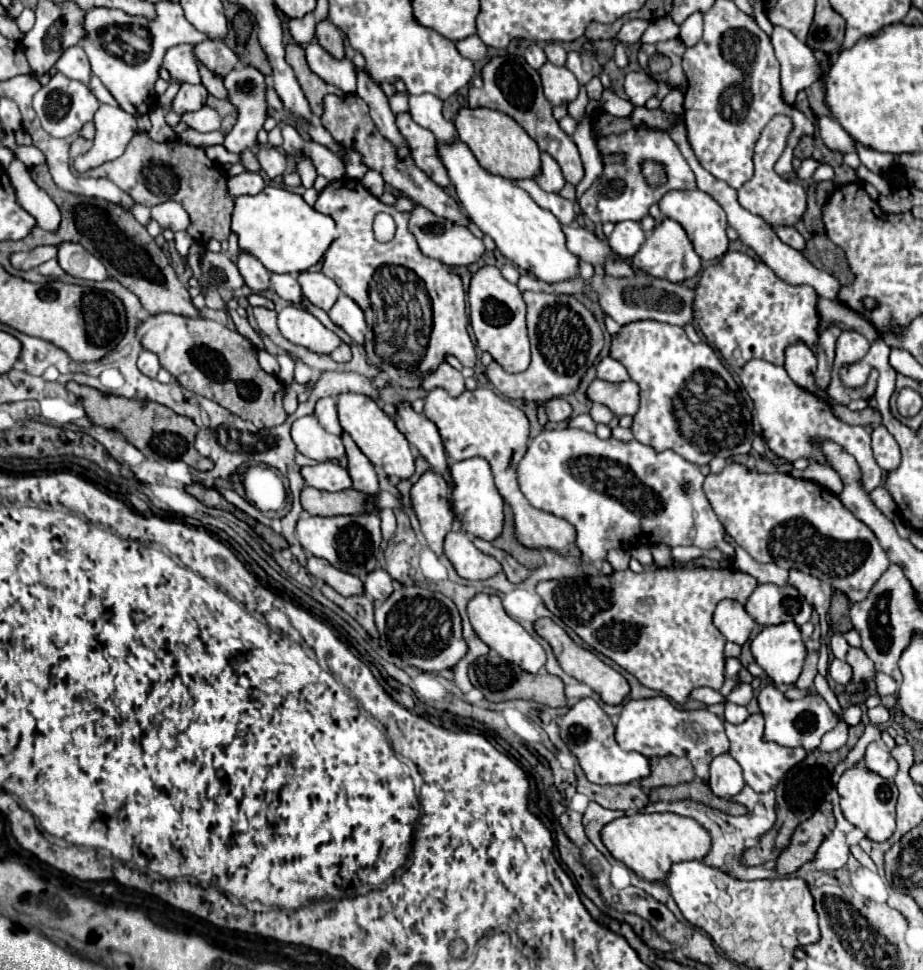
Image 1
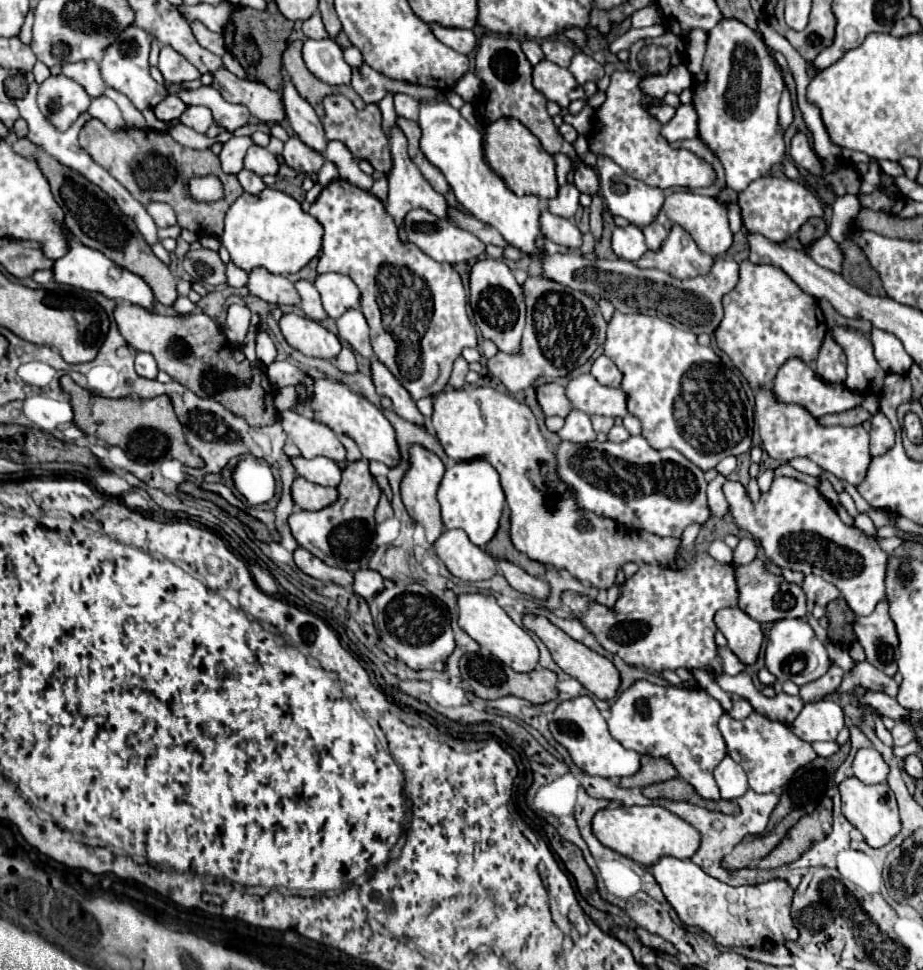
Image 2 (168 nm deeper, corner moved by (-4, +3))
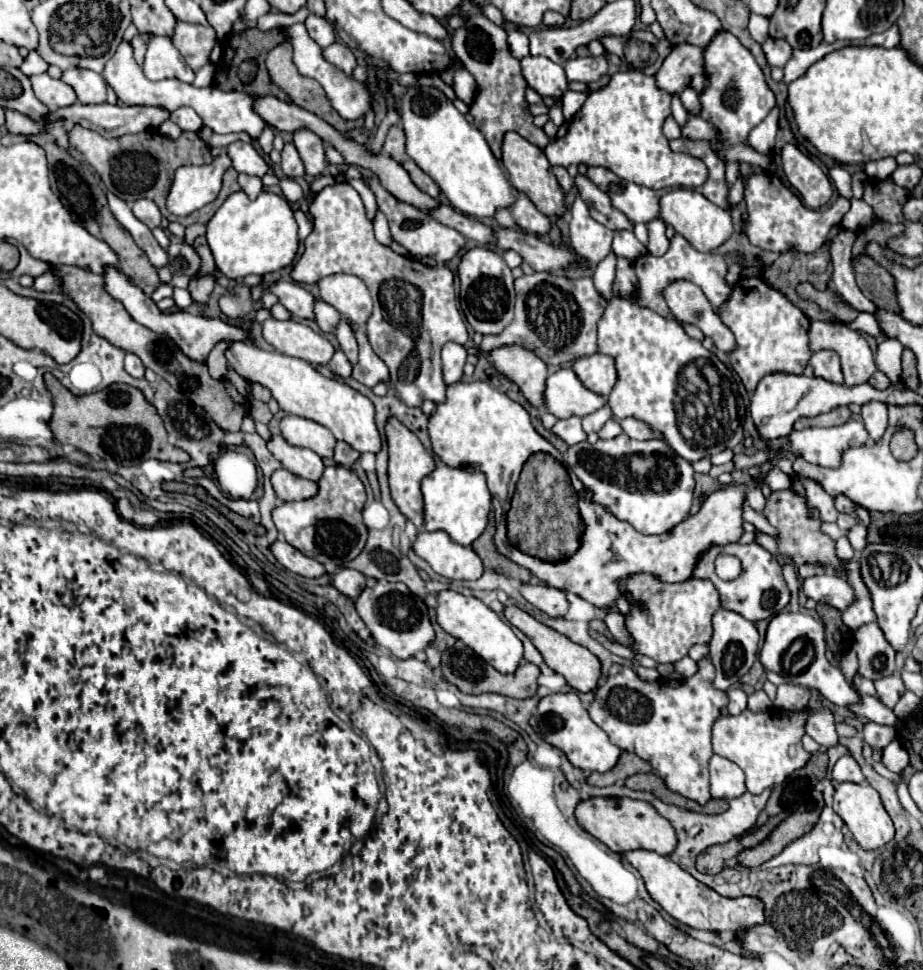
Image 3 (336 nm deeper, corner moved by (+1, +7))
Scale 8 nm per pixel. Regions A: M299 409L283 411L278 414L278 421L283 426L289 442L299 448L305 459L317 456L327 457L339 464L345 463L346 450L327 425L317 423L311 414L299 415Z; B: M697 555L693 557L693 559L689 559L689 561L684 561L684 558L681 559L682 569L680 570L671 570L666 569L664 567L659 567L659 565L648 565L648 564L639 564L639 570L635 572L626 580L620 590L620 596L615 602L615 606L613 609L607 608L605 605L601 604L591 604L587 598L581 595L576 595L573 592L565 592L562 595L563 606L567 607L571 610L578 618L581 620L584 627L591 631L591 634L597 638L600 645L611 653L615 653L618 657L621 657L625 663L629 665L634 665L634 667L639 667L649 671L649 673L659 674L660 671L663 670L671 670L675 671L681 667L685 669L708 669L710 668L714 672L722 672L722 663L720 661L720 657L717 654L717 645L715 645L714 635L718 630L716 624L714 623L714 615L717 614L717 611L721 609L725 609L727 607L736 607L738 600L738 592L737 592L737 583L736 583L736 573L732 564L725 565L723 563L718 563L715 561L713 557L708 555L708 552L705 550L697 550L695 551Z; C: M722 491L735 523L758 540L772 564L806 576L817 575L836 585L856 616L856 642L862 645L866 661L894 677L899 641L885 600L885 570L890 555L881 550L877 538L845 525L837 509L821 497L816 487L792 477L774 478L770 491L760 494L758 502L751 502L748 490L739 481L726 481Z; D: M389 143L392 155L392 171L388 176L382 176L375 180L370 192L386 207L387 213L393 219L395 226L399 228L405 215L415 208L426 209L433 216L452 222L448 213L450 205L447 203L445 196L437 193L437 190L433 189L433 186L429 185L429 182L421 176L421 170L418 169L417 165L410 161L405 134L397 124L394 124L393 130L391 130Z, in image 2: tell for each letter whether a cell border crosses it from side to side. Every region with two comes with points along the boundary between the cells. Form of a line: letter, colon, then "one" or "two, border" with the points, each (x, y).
A: one
B: one
C: two, border (884, 600), (869, 614), (856, 616)
D: two, border (388, 176), (387, 192), (386, 208)

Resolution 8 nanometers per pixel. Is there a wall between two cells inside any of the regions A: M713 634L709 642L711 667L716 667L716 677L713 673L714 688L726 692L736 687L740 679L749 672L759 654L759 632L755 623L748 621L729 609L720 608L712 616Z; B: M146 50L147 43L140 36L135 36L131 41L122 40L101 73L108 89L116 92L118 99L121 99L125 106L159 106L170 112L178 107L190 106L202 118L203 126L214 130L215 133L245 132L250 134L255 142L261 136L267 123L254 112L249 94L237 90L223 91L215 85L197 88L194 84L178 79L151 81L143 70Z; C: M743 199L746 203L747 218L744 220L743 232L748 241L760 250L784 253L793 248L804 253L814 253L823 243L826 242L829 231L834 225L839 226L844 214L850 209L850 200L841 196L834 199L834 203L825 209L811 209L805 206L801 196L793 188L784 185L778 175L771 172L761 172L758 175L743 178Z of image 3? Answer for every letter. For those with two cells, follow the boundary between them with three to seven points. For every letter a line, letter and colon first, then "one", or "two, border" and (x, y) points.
A: one
B: two, border (131, 41), (133, 58), (142, 66)
C: one

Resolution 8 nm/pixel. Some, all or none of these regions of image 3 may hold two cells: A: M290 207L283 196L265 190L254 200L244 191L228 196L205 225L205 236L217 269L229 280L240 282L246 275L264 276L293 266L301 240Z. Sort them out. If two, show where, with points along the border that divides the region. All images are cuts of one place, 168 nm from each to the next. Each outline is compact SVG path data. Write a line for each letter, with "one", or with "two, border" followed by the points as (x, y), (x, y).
A: one

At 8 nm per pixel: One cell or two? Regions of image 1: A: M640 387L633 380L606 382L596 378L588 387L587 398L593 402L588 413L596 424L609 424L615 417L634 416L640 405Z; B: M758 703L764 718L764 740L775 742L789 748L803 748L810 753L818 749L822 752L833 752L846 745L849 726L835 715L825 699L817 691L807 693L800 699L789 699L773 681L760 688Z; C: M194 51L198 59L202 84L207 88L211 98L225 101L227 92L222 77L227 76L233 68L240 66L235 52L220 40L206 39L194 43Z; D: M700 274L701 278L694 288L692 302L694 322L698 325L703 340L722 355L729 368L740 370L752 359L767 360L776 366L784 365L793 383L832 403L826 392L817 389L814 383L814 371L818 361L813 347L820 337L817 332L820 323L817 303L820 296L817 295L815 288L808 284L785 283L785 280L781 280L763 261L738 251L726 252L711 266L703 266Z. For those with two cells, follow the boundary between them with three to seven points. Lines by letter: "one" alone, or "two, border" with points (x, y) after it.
A: two, border (593, 403), (602, 403), (616, 416)
B: two, border (840, 718), (820, 739), (818, 748)
C: two, border (199, 63), (207, 67), (215, 75), (221, 77)
D: two, border (812, 348), (802, 340), (791, 343), (784, 350), (784, 364)

